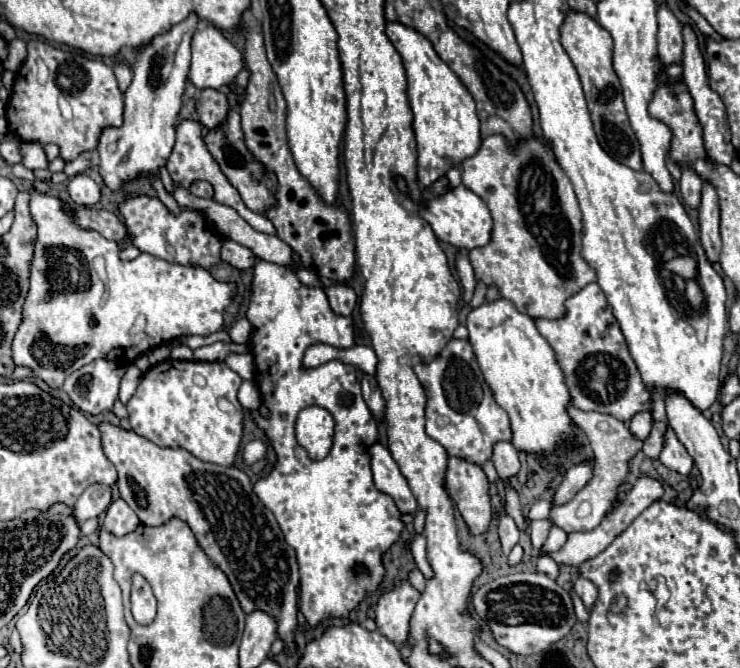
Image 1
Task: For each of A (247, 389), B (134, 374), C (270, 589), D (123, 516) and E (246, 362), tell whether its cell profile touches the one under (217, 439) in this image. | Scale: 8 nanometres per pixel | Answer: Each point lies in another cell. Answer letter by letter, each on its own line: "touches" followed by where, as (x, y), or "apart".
A: touches (237, 397)
B: touches (134, 390)
C: touches (181, 448)
D: apart
E: touches (233, 370)

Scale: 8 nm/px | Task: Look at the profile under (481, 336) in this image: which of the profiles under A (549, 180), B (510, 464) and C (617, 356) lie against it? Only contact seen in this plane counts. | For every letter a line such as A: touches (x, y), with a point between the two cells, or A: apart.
A: touches (515, 307)
B: touches (514, 446)
C: touches (555, 358)

